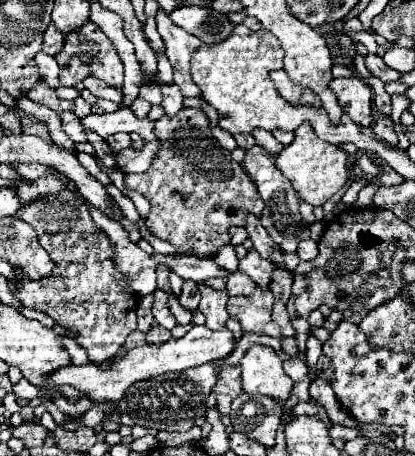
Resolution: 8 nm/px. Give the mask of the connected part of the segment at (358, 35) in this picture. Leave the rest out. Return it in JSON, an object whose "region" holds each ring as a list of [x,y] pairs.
{"region":[[[359,18],[343,20],[343,32],[345,32],[351,40],[365,44],[365,48],[367,48],[369,52],[373,52],[373,54],[377,52],[377,42],[375,42],[375,38],[363,28],[363,24],[361,24]]]}

